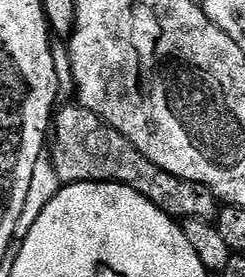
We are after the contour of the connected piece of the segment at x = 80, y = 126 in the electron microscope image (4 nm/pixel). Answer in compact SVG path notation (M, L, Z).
M67 103L54 114L49 130L49 158L63 185L77 183L117 183L137 191L153 207L165 211L165 215L182 223L185 221L216 220L221 208L220 202L201 183L189 183L161 171L153 159L145 159L121 131L109 127L93 111L83 108L79 103Z

